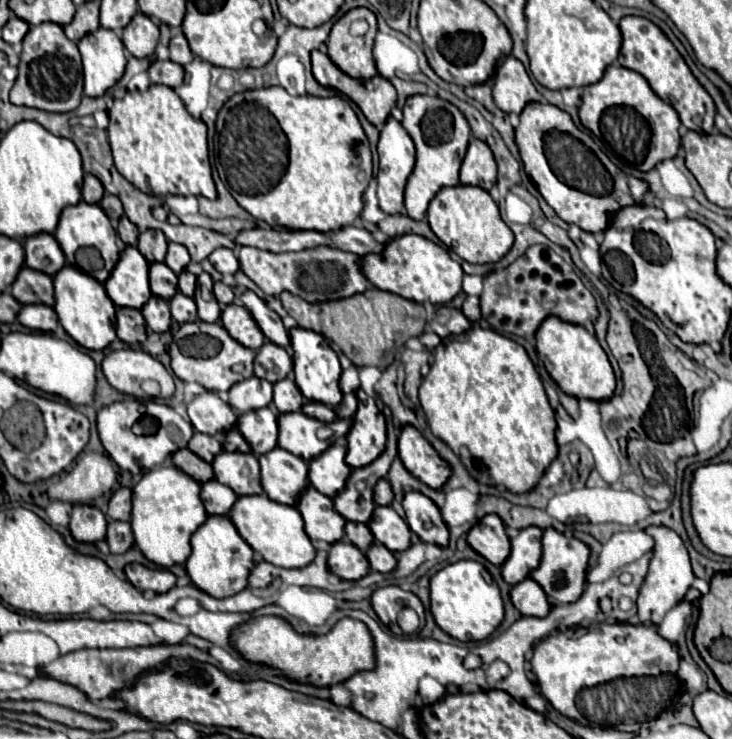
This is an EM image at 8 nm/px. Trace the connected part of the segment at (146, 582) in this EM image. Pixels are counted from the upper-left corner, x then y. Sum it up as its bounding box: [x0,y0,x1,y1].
[124,562,176,594]

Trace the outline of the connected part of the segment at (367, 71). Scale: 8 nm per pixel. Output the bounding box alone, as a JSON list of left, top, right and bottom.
[328,8,376,80]

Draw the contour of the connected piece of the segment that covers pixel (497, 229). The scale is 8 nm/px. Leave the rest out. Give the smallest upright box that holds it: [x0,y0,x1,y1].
[428,186,514,264]

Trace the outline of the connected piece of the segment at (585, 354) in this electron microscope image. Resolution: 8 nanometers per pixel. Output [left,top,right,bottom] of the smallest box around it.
[536,320,616,402]

